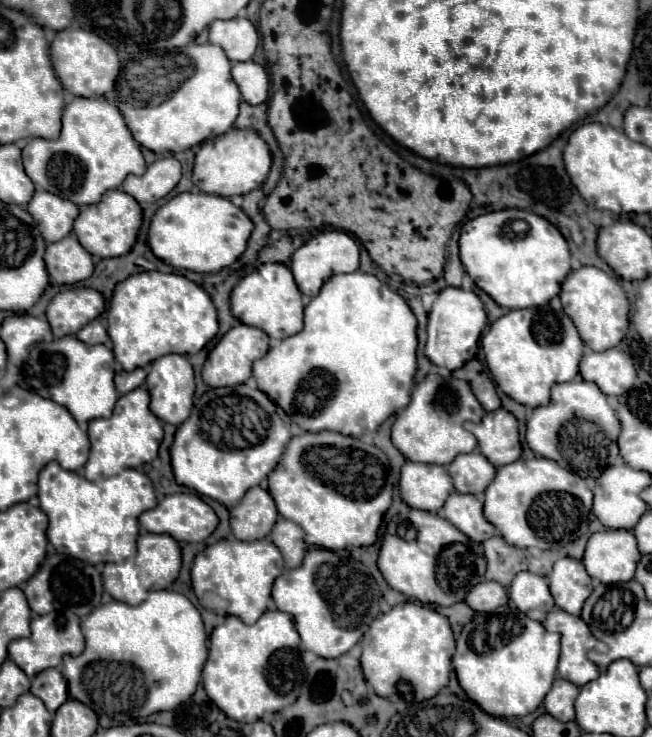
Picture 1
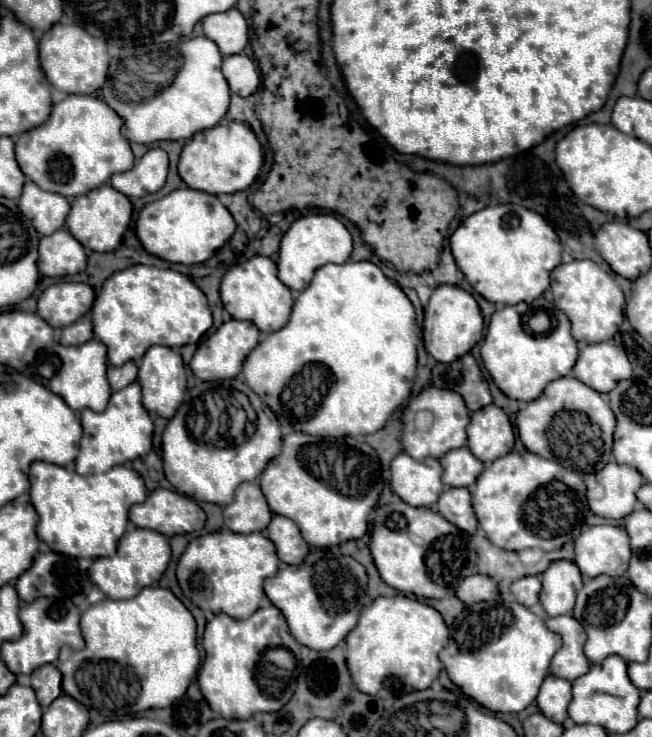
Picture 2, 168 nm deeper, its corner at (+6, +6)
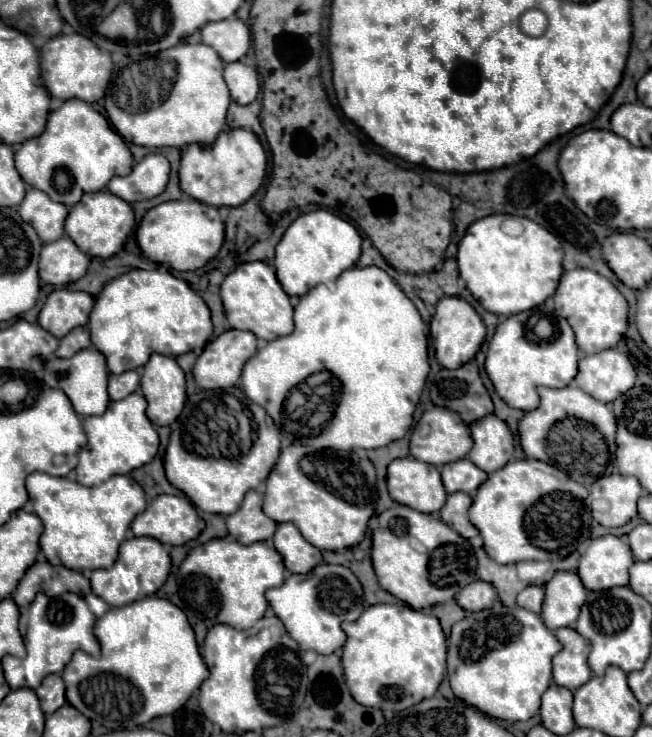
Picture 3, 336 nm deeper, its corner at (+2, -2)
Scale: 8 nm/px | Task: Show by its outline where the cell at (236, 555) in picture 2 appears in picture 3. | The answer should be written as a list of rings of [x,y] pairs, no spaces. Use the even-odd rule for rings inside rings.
[[[226,536],[198,546],[186,556],[178,568],[178,590],[184,604],[212,624],[228,622],[228,626],[244,630],[264,616],[268,608],[264,592],[280,586],[285,578],[284,562],[272,539],[246,546]]]

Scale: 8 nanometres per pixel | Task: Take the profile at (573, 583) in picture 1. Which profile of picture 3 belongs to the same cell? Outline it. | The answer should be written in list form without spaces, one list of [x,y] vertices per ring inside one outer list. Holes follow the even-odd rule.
[[[556,572],[552,580],[544,586],[546,596],[544,596],[544,606],[542,606],[542,620],[550,630],[574,626],[576,618],[580,614],[580,608],[586,600],[586,588],[580,582],[580,578],[574,572]]]

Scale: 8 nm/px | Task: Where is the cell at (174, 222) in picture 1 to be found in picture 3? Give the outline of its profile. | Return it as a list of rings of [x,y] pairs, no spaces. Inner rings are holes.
[[[198,200],[164,202],[148,210],[136,230],[136,240],[146,258],[174,270],[198,270],[214,258],[224,242],[224,224],[216,208]]]

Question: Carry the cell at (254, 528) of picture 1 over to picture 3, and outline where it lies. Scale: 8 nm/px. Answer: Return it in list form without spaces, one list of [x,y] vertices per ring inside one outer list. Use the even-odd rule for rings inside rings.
[[[250,490],[244,496],[240,510],[226,518],[228,534],[232,534],[242,544],[270,540],[276,532],[276,522],[262,512],[262,498],[264,496],[258,490]]]

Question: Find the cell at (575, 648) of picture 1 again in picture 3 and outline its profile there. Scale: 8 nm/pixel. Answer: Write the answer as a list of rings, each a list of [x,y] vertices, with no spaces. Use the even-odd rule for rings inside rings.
[[[560,628],[554,632],[554,636],[562,642],[562,650],[552,658],[552,674],[554,682],[558,686],[564,686],[568,690],[576,690],[582,684],[586,684],[592,676],[590,666],[586,662],[590,644],[586,638],[582,638],[572,628]]]

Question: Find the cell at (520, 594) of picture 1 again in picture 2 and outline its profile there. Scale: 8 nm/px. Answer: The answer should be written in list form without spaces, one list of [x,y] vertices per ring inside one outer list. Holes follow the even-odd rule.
[[[522,576],[516,582],[512,582],[510,590],[514,592],[514,598],[518,604],[524,604],[526,608],[530,608],[530,606],[538,604],[542,582],[538,576]]]

